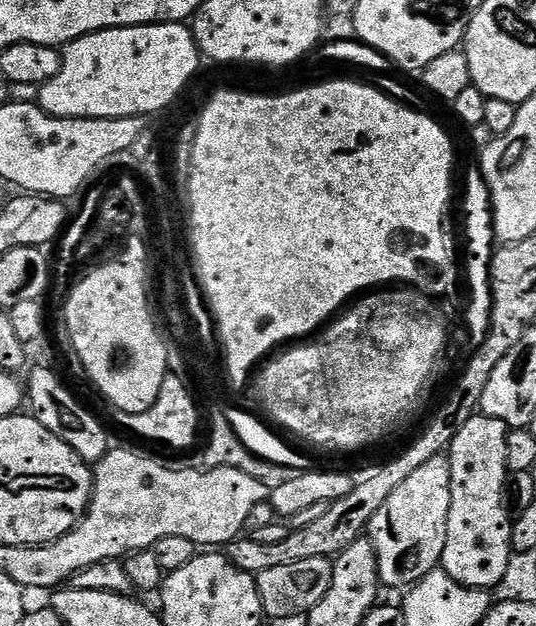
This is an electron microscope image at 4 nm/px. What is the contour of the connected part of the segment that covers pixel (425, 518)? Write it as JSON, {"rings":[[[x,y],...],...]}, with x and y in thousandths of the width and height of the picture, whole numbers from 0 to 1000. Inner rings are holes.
{"rings":[[[832,727],[810,728],[793,738],[793,744],[778,744],[778,751],[718,796],[718,808],[696,821],[688,839],[688,861],[703,885],[707,930],[716,941],[757,942],[821,906],[840,800],[841,752]]]}

